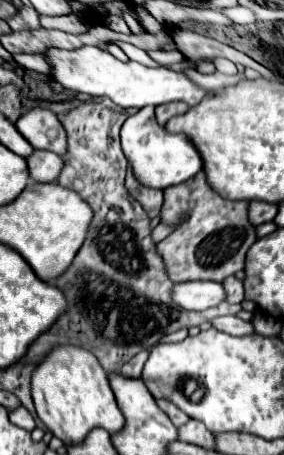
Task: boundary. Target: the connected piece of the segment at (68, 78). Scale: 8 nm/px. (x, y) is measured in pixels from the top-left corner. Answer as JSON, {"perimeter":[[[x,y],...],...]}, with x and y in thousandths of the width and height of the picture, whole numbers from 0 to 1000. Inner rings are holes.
{"perimeter":[[[183,103],[183,112],[155,112],[148,121],[162,138],[176,143],[183,174],[204,178],[225,196],[303,204],[324,213],[380,213],[423,235],[500,240],[514,231],[570,231],[599,222],[655,222],[662,231],[690,231],[732,204],[725,196],[704,196],[697,187],[683,187],[641,160],[620,160],[585,147],[528,152],[472,134],[430,138],[352,103],[282,103],[261,112]]]}

